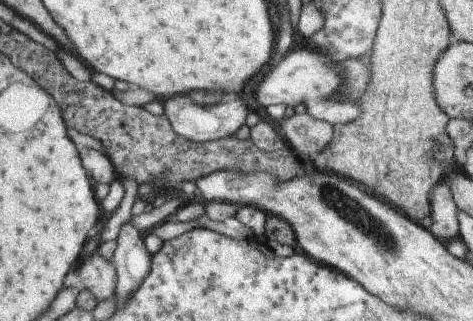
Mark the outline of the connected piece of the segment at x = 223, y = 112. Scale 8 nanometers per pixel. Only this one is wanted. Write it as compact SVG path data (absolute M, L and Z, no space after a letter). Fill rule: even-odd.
M174 95L168 98L164 104L164 114L171 120L172 126L180 136L205 143L219 141L226 137L234 137L234 134L246 124L250 108L239 97L220 102L217 105L197 105L188 95Z

